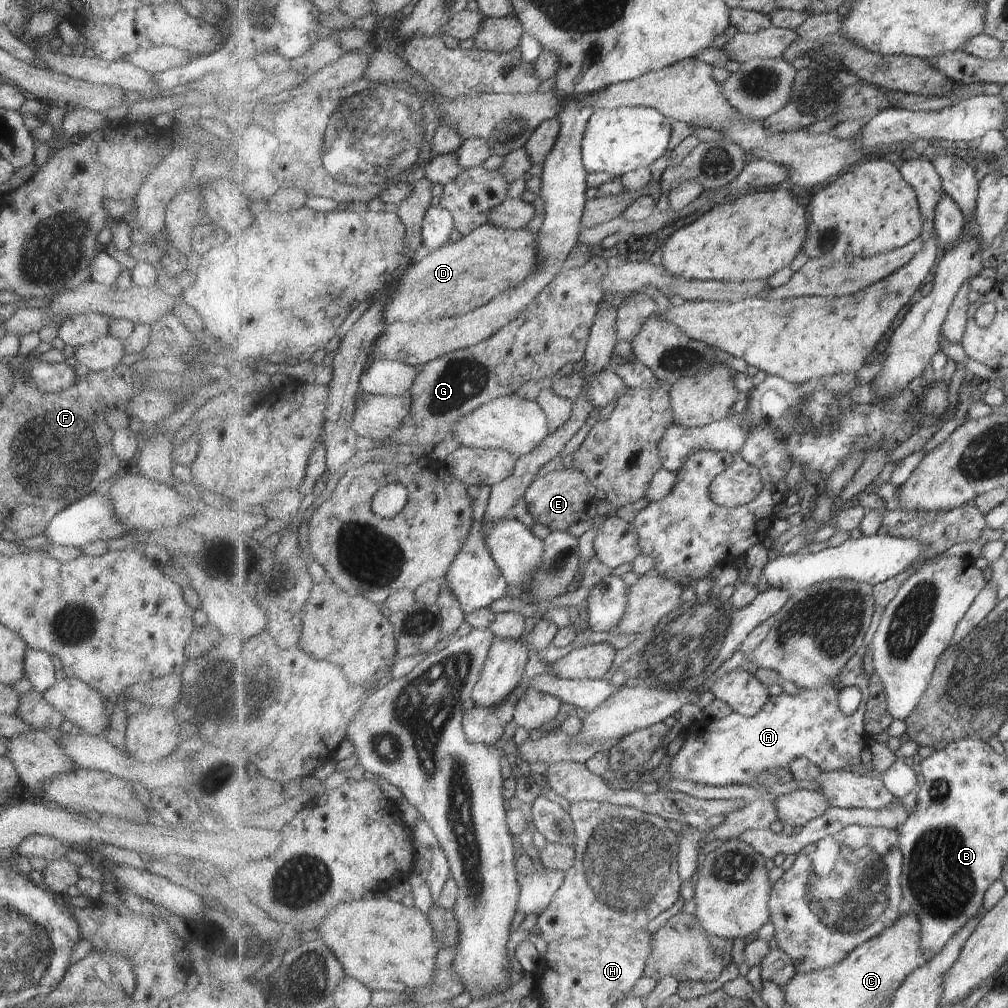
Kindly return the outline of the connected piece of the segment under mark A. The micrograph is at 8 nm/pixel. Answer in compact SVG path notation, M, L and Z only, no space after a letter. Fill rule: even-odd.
M858 652L840 674L836 685L816 689L799 689L794 695L782 692L777 697L770 697L763 710L754 717L748 717L741 713L733 713L727 718L713 720L703 716L684 730L685 737L682 748L676 754L671 763L669 777L678 780L689 780L697 784L710 784L715 786L749 786L757 777L763 777L765 773L772 773L779 769L789 769L788 766L796 758L806 756L822 771L846 770L853 771L856 766L863 767L861 752L869 748L871 737L866 726L866 713L870 697L871 676L863 670L861 652ZM845 687L857 687L862 692L860 707L852 714L845 714L840 707L840 689Z

